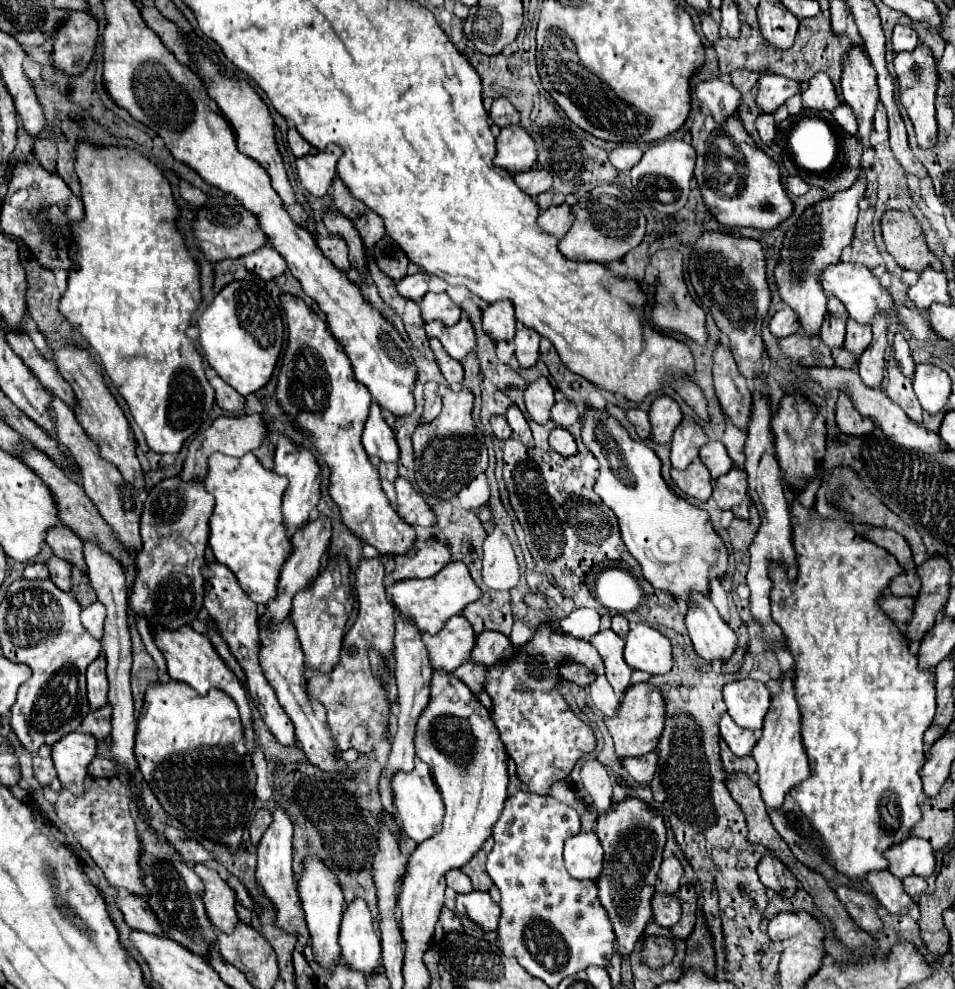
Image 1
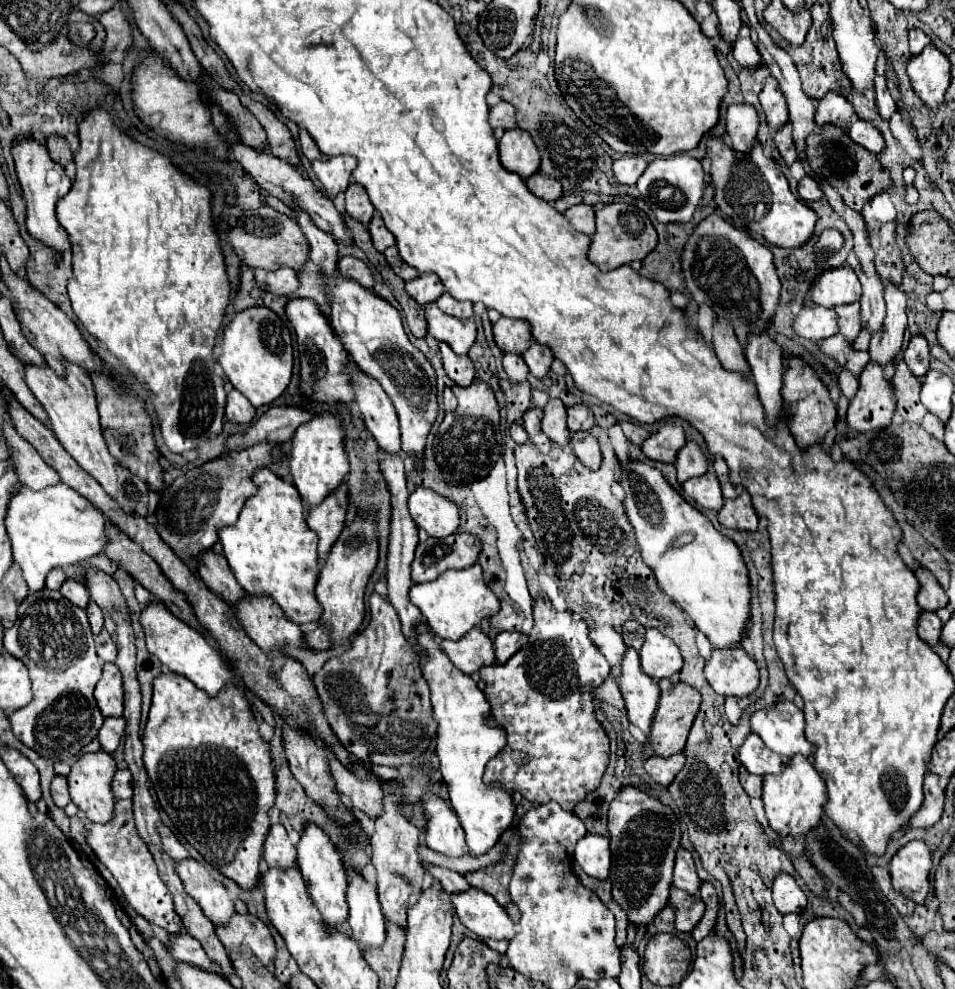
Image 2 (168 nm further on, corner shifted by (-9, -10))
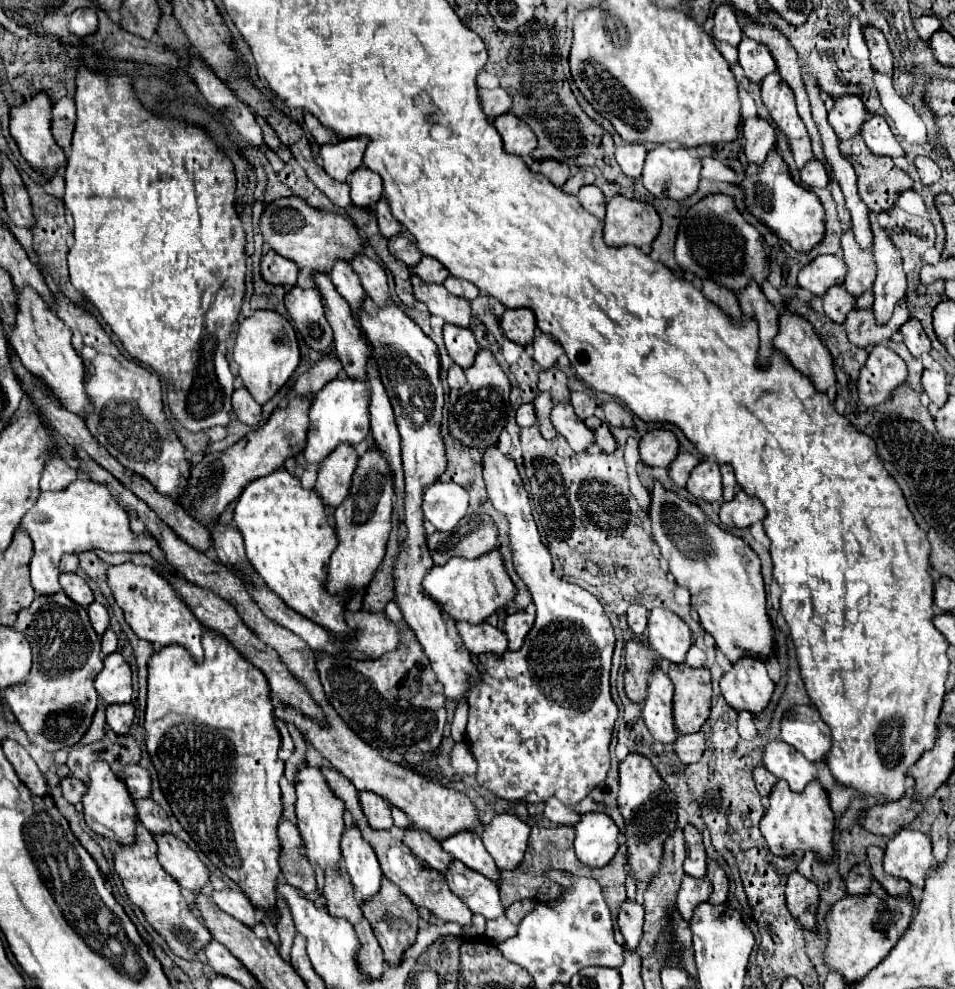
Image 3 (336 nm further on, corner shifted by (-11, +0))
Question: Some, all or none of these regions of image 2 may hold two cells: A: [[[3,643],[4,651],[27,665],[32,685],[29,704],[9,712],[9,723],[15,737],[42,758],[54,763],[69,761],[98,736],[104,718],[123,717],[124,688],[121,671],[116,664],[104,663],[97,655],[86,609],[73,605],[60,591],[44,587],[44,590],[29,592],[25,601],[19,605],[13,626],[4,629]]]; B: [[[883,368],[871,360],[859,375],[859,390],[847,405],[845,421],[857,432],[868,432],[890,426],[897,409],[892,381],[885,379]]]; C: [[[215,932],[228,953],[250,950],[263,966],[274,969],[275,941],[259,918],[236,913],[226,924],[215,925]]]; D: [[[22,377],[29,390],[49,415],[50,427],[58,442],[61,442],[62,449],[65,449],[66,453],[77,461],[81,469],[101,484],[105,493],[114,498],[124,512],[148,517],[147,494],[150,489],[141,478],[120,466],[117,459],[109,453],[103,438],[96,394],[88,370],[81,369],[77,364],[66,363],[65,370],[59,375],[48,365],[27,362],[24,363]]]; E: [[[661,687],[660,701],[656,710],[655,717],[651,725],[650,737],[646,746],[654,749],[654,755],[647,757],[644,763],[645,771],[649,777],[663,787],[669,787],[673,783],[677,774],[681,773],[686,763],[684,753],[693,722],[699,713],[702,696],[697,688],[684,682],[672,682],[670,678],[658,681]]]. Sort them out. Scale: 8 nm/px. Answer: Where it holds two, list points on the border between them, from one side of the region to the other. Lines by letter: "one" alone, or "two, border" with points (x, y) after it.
A: two, border (104, 663), (101, 668), (101, 677), (93, 689), (96, 705), (104, 717)
B: one
C: one
D: one
E: two, border (683, 753), (677, 752), (667, 757), (653, 755)

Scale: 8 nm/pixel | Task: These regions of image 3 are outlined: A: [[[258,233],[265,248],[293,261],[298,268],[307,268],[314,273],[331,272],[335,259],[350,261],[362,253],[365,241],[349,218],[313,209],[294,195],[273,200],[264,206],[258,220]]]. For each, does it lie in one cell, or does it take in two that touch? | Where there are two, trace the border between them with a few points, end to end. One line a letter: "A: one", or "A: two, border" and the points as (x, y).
A: one

